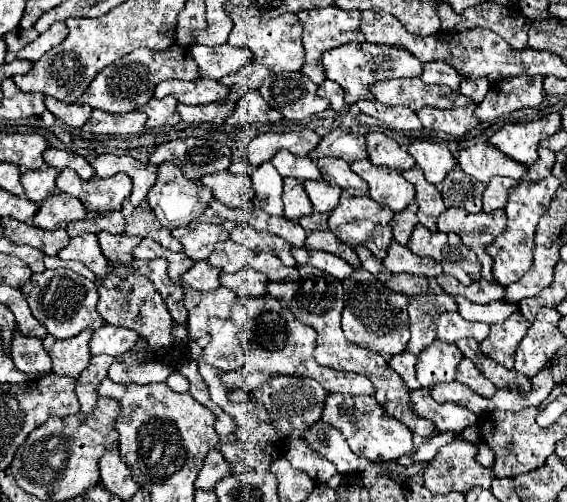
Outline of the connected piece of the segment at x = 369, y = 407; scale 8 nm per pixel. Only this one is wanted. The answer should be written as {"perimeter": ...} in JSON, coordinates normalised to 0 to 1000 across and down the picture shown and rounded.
{"perimeter":[[[577,783],[566,839],[598,855],[626,906],[637,906],[658,922],[700,918],[707,906],[728,898],[728,863],[697,831],[683,827],[679,815],[654,787],[605,787]]]}

